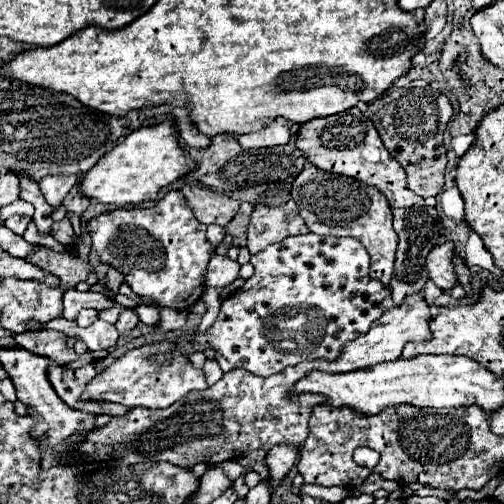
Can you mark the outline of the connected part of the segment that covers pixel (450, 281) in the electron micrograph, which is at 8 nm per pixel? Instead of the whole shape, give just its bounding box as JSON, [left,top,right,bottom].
[427,242,457,290]

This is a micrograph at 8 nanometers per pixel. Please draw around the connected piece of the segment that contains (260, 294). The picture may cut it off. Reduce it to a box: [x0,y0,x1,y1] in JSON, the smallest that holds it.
[169,234,391,376]

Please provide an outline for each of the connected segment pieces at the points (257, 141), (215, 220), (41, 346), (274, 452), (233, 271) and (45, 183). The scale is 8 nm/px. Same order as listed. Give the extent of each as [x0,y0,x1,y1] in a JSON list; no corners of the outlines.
[[239,118,289,150],[181,184,239,226],[13,330,77,364],[265,444,299,486],[205,254,239,288],[39,174,79,208]]

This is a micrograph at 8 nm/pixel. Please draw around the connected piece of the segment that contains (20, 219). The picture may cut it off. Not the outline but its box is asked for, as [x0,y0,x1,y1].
[5,216,31,234]

